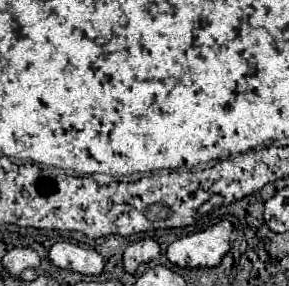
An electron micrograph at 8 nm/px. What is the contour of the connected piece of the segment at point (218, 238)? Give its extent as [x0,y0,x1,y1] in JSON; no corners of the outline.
[166,219,232,267]

